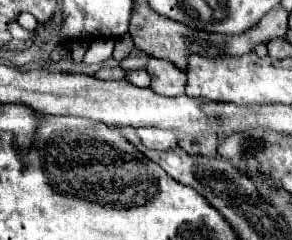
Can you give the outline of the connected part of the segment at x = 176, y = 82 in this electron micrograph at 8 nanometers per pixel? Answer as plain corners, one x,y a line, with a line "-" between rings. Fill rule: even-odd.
149,57
147,71
151,75
151,89
165,97
177,97
184,94
186,74
177,69
171,61

